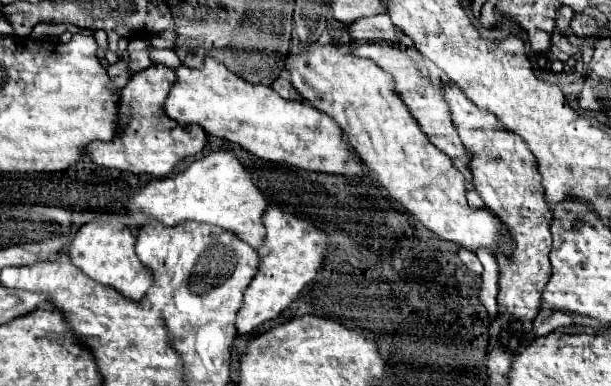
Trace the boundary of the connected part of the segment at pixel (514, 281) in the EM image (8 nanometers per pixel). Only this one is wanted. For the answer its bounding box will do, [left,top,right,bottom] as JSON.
[445,84,553,322]

